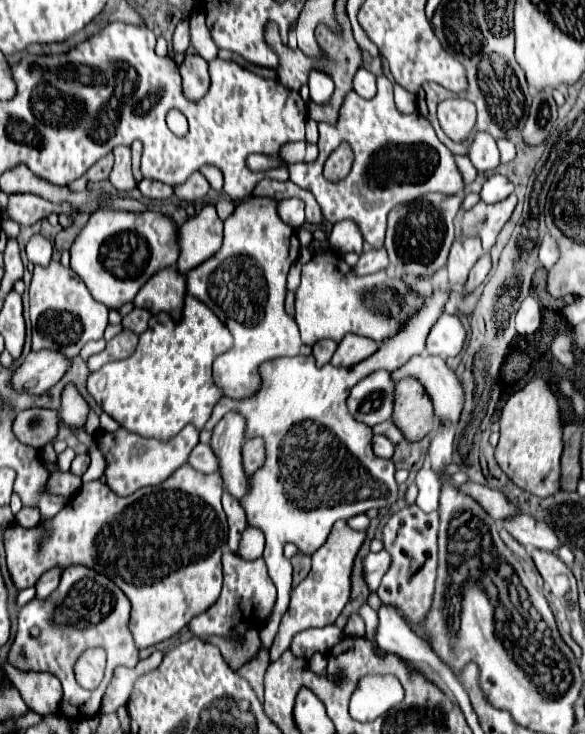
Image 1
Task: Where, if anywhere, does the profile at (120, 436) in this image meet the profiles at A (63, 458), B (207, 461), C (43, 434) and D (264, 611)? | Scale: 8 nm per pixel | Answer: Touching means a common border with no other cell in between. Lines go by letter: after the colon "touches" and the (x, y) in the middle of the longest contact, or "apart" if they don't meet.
A: apart
B: touches (191, 451)
C: apart
D: apart

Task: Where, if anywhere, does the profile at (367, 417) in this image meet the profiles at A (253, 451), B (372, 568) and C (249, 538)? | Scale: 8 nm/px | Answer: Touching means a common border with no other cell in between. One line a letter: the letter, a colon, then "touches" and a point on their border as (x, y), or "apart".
A: apart
B: apart
C: apart

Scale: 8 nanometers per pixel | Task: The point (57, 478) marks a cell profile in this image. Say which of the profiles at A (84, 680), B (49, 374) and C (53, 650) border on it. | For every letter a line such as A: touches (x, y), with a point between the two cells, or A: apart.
A: apart
B: apart
C: apart

